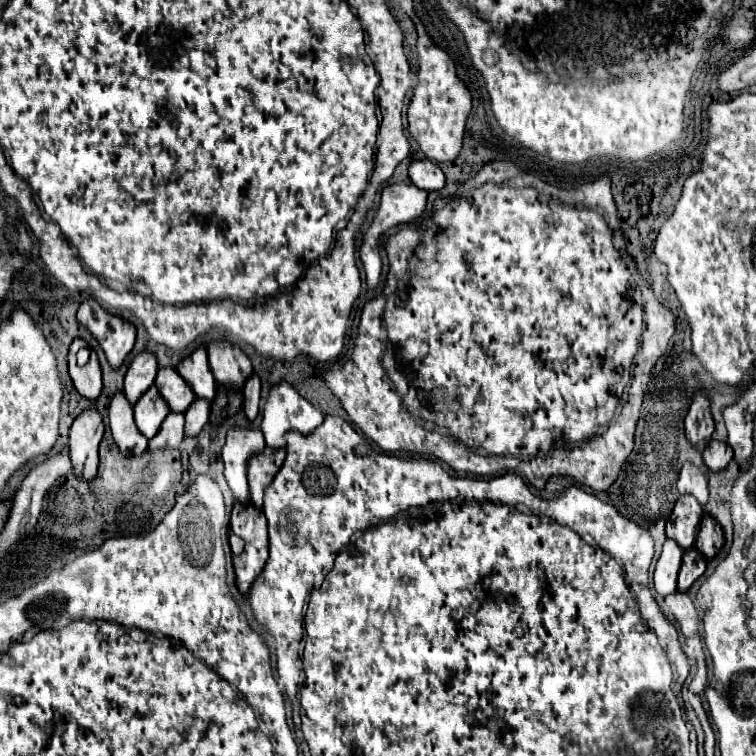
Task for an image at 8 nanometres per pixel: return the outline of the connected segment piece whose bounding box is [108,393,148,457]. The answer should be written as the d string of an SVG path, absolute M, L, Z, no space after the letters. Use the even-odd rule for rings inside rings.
M116 393L114 399L110 401L108 407L110 415L110 431L112 437L118 445L118 449L130 457L130 455L142 455L148 447L148 439L144 435L140 435L140 431L134 425L134 413L132 413L132 405L128 403L128 399L124 397L124 393Z

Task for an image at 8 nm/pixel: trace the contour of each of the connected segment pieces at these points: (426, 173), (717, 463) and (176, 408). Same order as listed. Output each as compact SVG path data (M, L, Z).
M414 161L408 169L412 183L424 191L440 191L446 185L446 177L442 169L434 161Z
M710 441L702 457L704 457L704 465L710 471L722 471L732 461L732 447L720 441Z
M170 367L160 369L158 375L156 375L154 385L158 387L160 395L164 397L164 401L168 403L172 413L186 413L186 409L196 399L196 395L192 393L190 385L184 379L180 379L176 369L170 369Z

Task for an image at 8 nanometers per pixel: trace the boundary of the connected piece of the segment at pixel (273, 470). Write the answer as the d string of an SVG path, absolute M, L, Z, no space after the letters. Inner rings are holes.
M266 447L262 455L256 455L248 463L248 483L250 483L250 495L252 505L256 509L264 507L264 491L272 483L274 475L280 471L284 463L286 451L284 449L270 449Z

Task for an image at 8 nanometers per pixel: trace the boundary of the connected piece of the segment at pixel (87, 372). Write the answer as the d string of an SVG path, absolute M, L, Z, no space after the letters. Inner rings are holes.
M74 339L74 343L70 345L70 353L68 353L68 365L70 365L70 377L74 381L76 391L88 399L88 401L96 401L102 393L102 373L100 373L100 365L98 365L98 357L92 351L88 365L78 367L76 363L76 353L86 347L86 343L82 339Z

